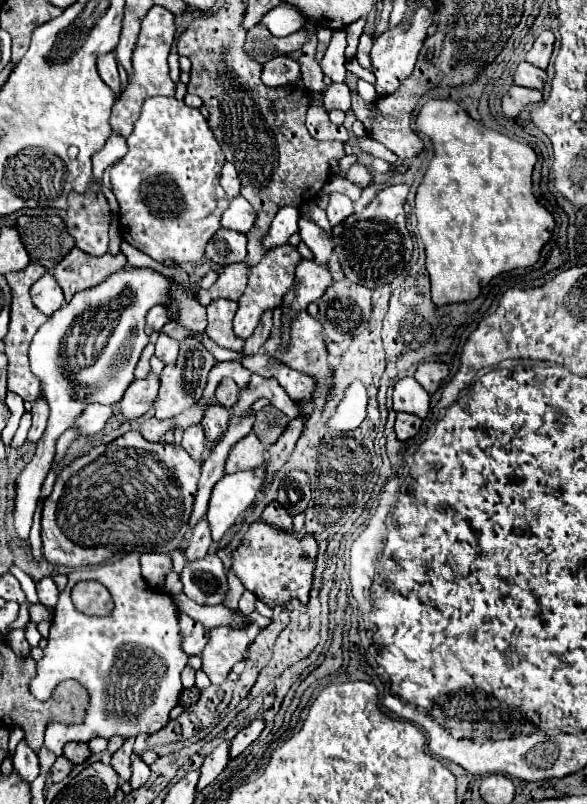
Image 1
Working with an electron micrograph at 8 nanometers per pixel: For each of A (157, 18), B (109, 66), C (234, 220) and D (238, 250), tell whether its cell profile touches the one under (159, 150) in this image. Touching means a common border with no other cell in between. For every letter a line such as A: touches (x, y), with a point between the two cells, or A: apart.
A: touches (141, 106)
B: apart
C: touches (223, 212)
D: touches (209, 240)

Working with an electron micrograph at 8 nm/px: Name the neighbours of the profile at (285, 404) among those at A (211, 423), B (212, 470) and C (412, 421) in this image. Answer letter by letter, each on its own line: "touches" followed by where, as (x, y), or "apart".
A: touches (230, 415)
B: touches (242, 419)
C: apart

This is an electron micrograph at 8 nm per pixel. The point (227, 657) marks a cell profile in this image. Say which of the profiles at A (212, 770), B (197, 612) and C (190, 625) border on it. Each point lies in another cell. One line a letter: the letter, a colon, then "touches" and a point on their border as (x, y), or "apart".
A: apart
B: touches (229, 625)
C: touches (206, 643)

